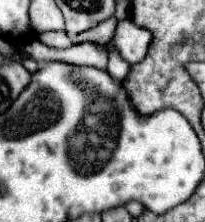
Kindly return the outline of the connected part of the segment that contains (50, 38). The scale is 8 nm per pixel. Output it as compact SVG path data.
M58 30L58 32L44 32L38 34L38 40L48 44L48 46L56 46L56 48L66 48L68 44L72 44L72 40L66 36L66 32Z

